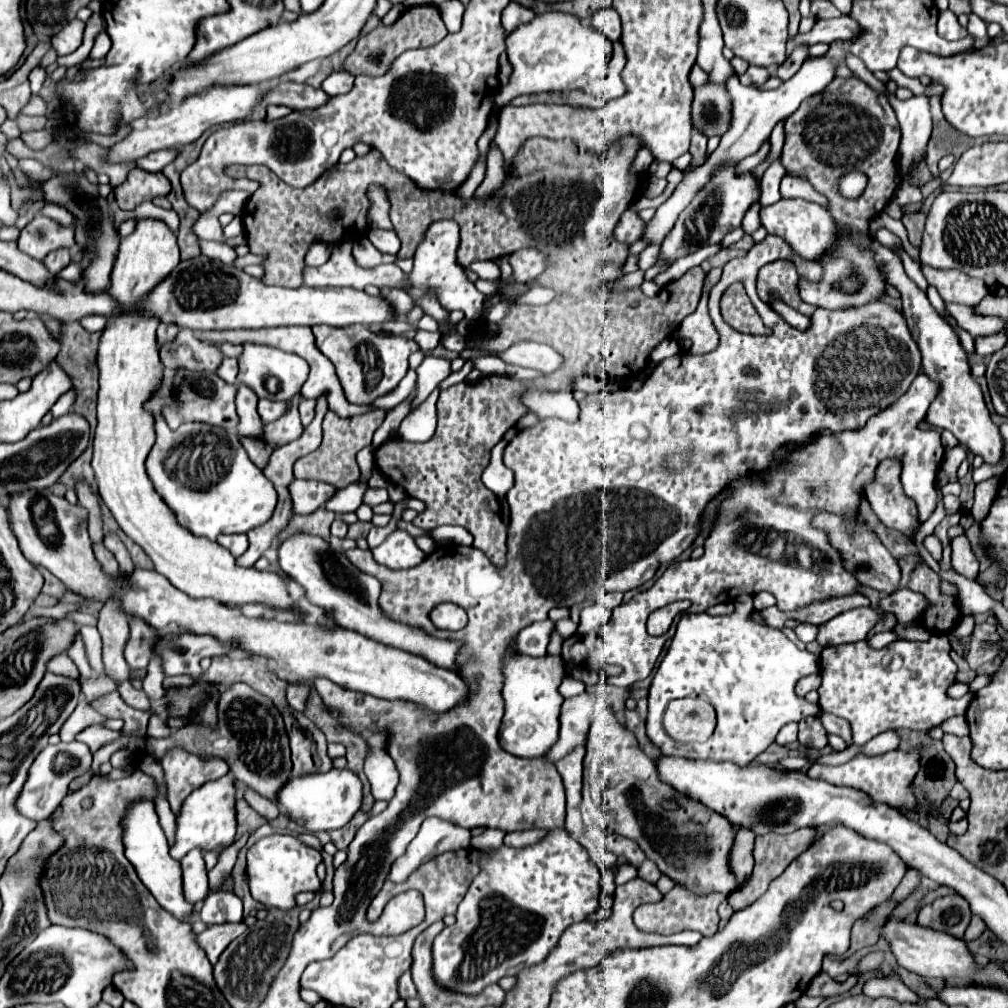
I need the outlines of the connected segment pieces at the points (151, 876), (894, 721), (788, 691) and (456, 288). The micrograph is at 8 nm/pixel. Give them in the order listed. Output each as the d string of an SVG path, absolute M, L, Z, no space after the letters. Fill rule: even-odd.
M136 799L126 805L124 817L120 821L122 841L126 847L126 857L134 865L140 881L148 887L148 891L156 897L156 901L170 911L180 921L190 921L192 905L182 897L182 869L180 863L168 855L168 839L158 823L158 815L154 811L154 803L148 799Z
M932 635L924 643L898 640L880 650L870 649L865 640L838 647L826 647L822 651L822 685L818 689L820 707L826 713L850 721L854 745L864 745L878 733L900 727L930 731L932 727L938 727L944 719L952 715L964 715L966 707L972 701L972 695L964 695L960 699L952 699L948 695L948 689L956 683L956 673L958 673L958 667L950 657L950 651L952 645L948 635Z
M740 595L736 601L736 611L732 615L712 617L708 613L686 613L678 621L676 635L672 645L662 659L648 695L648 719L646 719L646 733L648 739L666 755L666 757L684 757L684 759L702 759L702 761L732 761L736 765L748 765L758 753L766 751L766 747L774 741L778 731L790 723L800 721L810 715L818 715L820 707L810 705L806 699L794 693L794 685L800 677L818 673L820 671L820 657L812 655L810 651L800 651L780 629L772 629L768 625L756 623L750 619L754 605L750 595ZM672 699L700 699L710 701L716 709L718 723L712 737L706 743L676 743L672 741L664 727L662 715L666 705Z
M442 219L442 221L434 221L428 227L428 231L426 231L424 239L420 241L416 255L414 255L414 271L408 277L410 285L414 285L414 287L410 287L410 297L418 299L430 287L430 291L432 289L436 291L438 301L446 311L462 311L466 315L466 319L476 321L482 315L486 295L474 287L474 283L466 277L464 267L456 261L458 243L460 243L460 237L458 237L458 223L456 221Z

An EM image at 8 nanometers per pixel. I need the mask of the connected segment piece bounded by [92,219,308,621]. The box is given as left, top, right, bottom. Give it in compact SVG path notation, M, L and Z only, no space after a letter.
M140 219L136 231L122 239L118 257L112 269L110 295L118 303L118 313L108 321L100 337L96 365L100 371L98 389L98 425L94 433L92 469L98 491L120 529L138 543L152 559L154 569L162 573L176 589L190 597L212 597L224 605L260 603L270 609L290 611L300 621L306 611L296 605L288 591L288 579L272 571L258 571L254 567L238 567L236 557L222 545L206 537L196 537L176 521L166 501L154 491L146 475L146 457L154 445L156 431L152 413L144 407L164 379L156 327L158 317L140 313L140 305L150 291L166 279L180 263L176 235L164 221Z

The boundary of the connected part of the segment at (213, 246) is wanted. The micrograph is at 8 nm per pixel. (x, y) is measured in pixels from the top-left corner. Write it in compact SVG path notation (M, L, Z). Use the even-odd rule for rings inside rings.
M200 239L198 245L200 245L202 255L206 255L210 259L218 259L222 263L232 263L236 259L236 251L228 243L224 243L224 241L206 241L206 239Z

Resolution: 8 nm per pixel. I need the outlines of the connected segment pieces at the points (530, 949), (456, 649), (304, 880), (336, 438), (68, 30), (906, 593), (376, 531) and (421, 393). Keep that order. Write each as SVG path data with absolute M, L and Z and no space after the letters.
M566 827L548 831L544 839L534 845L512 849L478 849L480 873L472 879L468 893L456 911L456 923L444 927L432 943L432 977L434 981L452 993L480 995L488 985L498 983L506 975L518 975L524 967L542 963L546 955L558 945L562 933L578 923L586 921L598 909L600 899L600 871L590 859L586 847L576 841Z
M300 531L300 533L294 533L292 537L284 539L276 547L276 553L278 553L278 567L290 579L300 583L306 589L308 601L322 607L324 613L328 617L332 617L332 621L338 627L358 631L358 633L362 633L362 635L366 635L366 637L370 637L374 641L386 643L390 647L398 647L402 651L422 655L430 663L434 663L434 665L438 665L442 669L450 669L450 671L458 673L458 669L460 669L458 653L462 651L464 641L432 637L424 629L418 629L414 625L406 625L406 623L398 623L398 621L390 619L378 605L378 597L380 597L380 591L382 591L378 579L358 571L346 559L344 551L332 549L326 539Z
M268 835L256 841L248 849L248 867L246 877L252 897L268 909L290 911L296 907L296 893L300 891L318 891L320 879L316 875L316 865L322 861L322 855L300 843L294 835Z
M332 411L326 413L324 417L324 441L318 447L318 451L302 457L296 461L294 465L294 475L298 479L314 479L314 481L324 481L330 483L336 489L344 489L350 483L358 481L360 477L360 467L356 461L356 453L372 443L372 435L374 431L382 425L384 421L384 411L372 411L368 415L358 415L358 417L350 417L350 419L342 419L338 415L334 415Z
M74 19L58 35L50 37L50 49L54 49L58 55L68 55L80 47L82 35L84 35L84 23Z
M898 589L894 595L888 595L880 601L884 611L892 611L898 621L918 621L922 615L922 607L926 607L926 599L910 589Z
M388 523L386 527L372 527L372 529L370 529L370 533L368 533L368 537L366 537L366 539L368 539L370 549L372 549L372 547L376 547L378 543L382 543L382 541L384 541L384 537L386 537L386 533L388 533L388 531L392 531L392 529L394 529L394 527L392 527L390 523Z
M428 355L422 365L416 369L418 373L418 389L416 389L416 397L410 403L410 409L414 411L422 401L426 401L426 397L432 393L432 389L442 383L452 371L450 371L450 361L440 359L440 357L432 357Z

